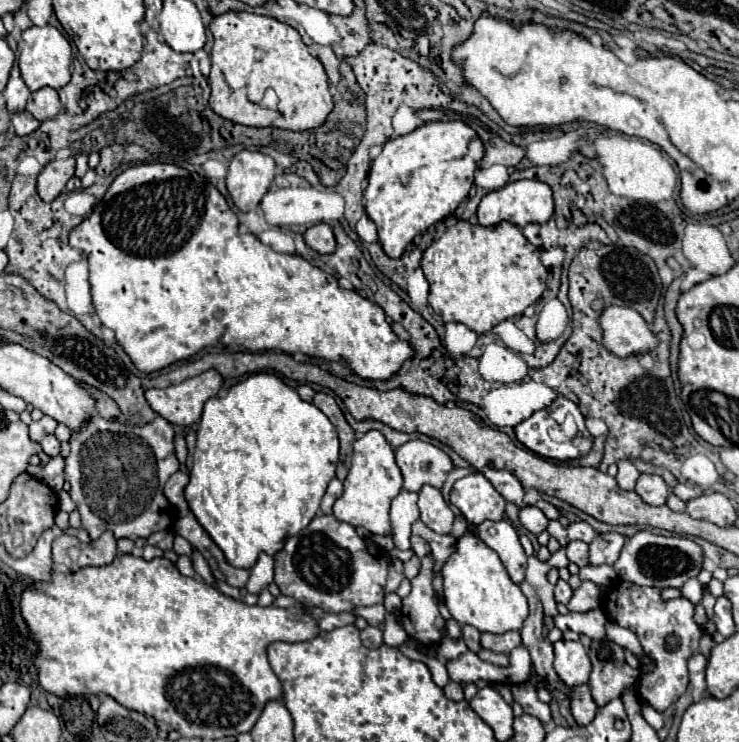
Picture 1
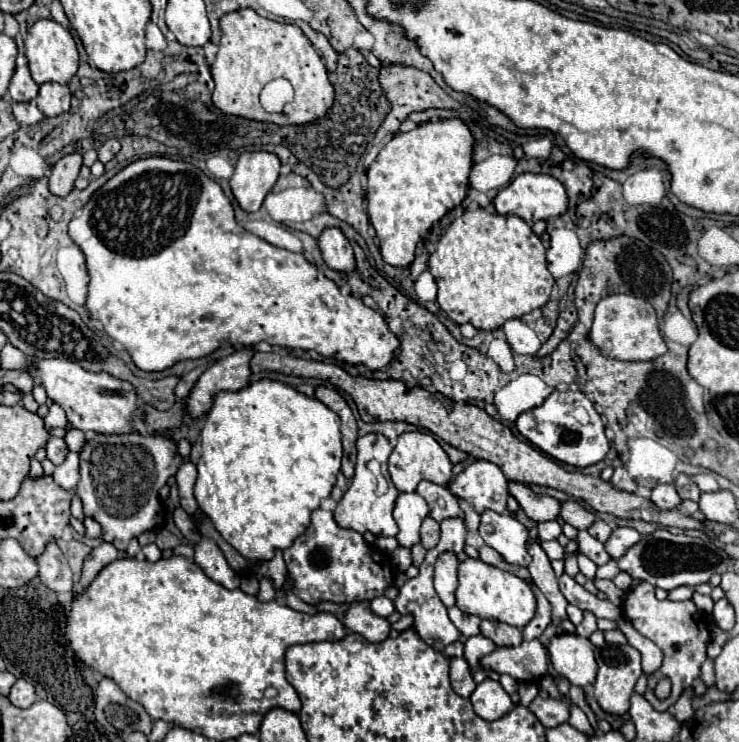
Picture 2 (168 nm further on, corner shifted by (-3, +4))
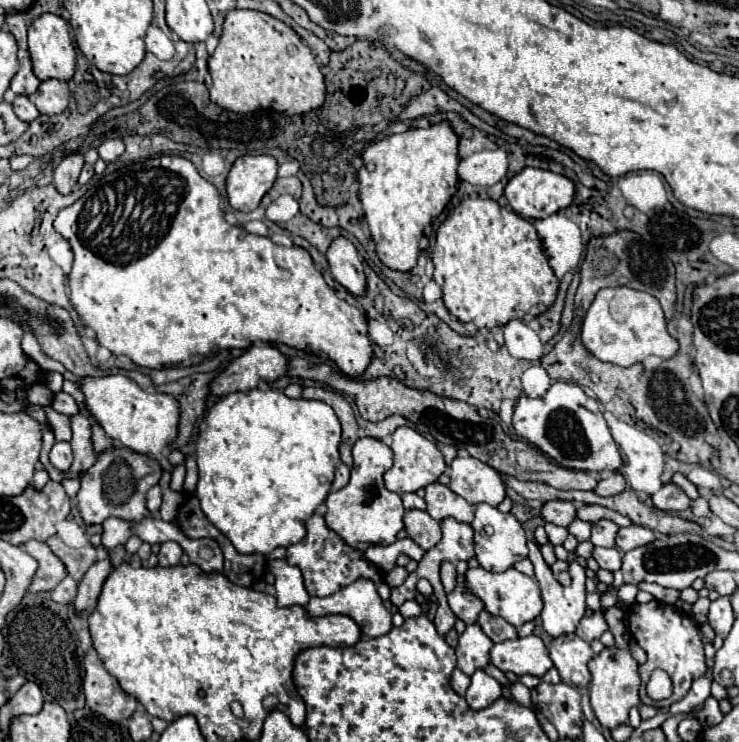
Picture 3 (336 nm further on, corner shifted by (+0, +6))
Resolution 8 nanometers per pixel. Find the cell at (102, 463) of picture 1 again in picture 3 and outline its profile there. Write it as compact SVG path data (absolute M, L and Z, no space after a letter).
M114 446L98 456L98 462L82 476L82 488L78 492L78 508L86 524L102 524L106 518L116 516L124 520L142 520L150 516L146 508L146 492L158 484L162 468L156 460L140 456L124 446Z

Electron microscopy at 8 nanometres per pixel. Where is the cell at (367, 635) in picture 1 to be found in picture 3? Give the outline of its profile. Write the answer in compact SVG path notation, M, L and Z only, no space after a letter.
M358 578L356 582L344 586L342 590L338 590L336 594L332 596L326 596L326 598L312 598L306 606L306 610L312 614L312 616L328 616L328 614L346 614L350 616L366 636L384 636L392 630L392 614L384 608L382 604L382 598L378 596L378 590L376 590L376 584L368 578Z

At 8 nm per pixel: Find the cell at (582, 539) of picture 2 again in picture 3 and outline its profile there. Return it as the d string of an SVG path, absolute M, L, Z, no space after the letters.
M594 548L594 560L600 564L600 568L616 572L622 566L622 556L616 548Z

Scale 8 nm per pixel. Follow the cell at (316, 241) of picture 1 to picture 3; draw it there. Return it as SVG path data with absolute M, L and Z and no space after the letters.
M342 236L336 238L328 248L326 258L336 282L340 282L352 296L366 294L366 276L364 276L362 260L350 240Z

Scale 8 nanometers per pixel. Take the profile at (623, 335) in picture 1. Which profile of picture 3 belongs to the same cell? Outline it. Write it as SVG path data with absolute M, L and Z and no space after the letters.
M628 286L602 288L592 306L586 312L582 322L582 344L592 352L598 360L610 362L622 368L628 368L636 362L642 362L646 356L672 358L678 352L678 342L666 330L666 318L660 308L660 302L640 290L632 290Z

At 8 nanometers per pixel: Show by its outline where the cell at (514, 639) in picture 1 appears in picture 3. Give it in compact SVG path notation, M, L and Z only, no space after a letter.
M482 610L482 612L480 612L478 624L480 624L480 628L484 630L484 634L486 634L492 642L504 642L504 640L518 638L516 628L514 628L510 622L506 622L506 620L500 618L500 616L492 616L488 610Z

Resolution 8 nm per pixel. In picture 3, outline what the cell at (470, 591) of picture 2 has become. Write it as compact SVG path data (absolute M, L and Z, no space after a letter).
M470 568L466 580L468 580L468 588L472 588L472 592L476 592L476 596L480 596L480 600L484 602L484 608L490 614L508 620L516 628L520 628L526 622L536 620L544 608L538 582L534 578L518 572L516 568L508 568L504 572L488 572L484 568Z

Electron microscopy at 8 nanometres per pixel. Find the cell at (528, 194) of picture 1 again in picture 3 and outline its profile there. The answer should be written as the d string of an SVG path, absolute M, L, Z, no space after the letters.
M524 168L518 172L506 186L504 196L508 198L510 208L522 218L548 218L558 210L564 210L574 200L574 182L562 174L540 170L540 168Z

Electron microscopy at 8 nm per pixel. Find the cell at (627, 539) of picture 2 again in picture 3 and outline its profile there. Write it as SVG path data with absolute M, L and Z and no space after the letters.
M632 524L628 528L622 528L618 532L618 538L616 538L616 544L622 552L628 552L628 550L634 550L638 546L646 546L650 542L656 540L656 534L654 530L650 528L644 528L644 526L638 526L638 524Z

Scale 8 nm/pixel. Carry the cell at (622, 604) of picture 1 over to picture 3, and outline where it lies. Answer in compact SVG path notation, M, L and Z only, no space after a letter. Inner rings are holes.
M652 600L648 604L632 604L630 610L628 610L628 632L632 634L632 638L646 652L646 662L638 666L638 674L642 678L642 684L640 684L640 700L644 704L654 706L654 708L666 708L666 706L682 700L686 696L686 692L690 690L692 682L706 672L700 628L698 628L698 624L686 612L678 610L676 606L662 604L658 600ZM656 668L664 670L672 678L672 684L674 684L672 696L668 700L660 700L660 702L650 700L648 694L646 694L646 684L650 680L650 674Z

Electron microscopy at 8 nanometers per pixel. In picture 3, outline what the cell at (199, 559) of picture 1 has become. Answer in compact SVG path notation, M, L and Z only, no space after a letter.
M106 376L106 378L84 378L80 390L86 396L86 406L94 420L106 430L106 434L120 442L122 446L158 460L163 470L172 472L174 467L164 456L164 450L178 436L180 422L180 402L170 394L150 394L142 390L136 382L126 376Z

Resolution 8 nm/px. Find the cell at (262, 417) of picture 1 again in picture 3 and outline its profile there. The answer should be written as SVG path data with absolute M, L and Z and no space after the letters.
M250 390L226 394L212 406L198 434L198 488L202 512L230 538L240 554L270 554L278 546L292 546L306 536L306 520L330 492L334 470L340 460L341 424L334 410L320 400L292 400L280 390Z

